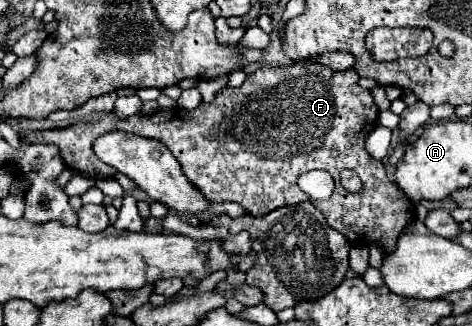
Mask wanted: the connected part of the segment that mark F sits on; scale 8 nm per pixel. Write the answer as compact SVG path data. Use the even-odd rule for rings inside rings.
M302 60L292 66L264 66L248 74L246 82L240 88L224 88L216 94L214 102L200 102L198 108L186 110L180 106L156 110L154 114L134 114L128 118L118 118L114 112L104 114L98 120L76 122L66 128L42 130L42 132L20 132L20 140L26 144L54 144L60 150L60 156L66 168L76 170L86 178L104 180L114 178L118 172L98 160L94 154L94 140L104 132L126 130L146 138L158 138L168 150L176 156L182 166L182 172L188 180L210 200L210 202L238 202L252 216L264 216L280 206L290 206L306 200L306 194L298 188L296 180L306 170L322 168L330 172L336 182L334 194L328 200L318 200L316 208L324 214L326 222L346 236L352 246L378 246L384 254L394 252L396 242L404 228L414 220L414 204L408 196L402 194L386 176L386 168L382 160L376 160L364 148L364 138L378 126L378 106L374 104L374 96L370 90L358 86L358 72L354 68L348 70L332 70L318 60ZM344 168L354 170L362 180L360 192L348 192L340 184L340 172Z

